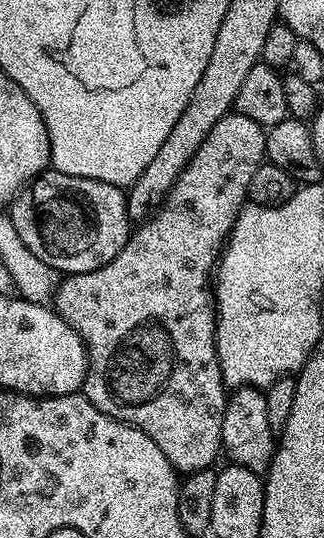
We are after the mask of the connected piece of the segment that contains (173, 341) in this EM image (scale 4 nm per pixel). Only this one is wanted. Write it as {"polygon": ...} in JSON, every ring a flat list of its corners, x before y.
{"polygon":[[230,113,222,117,211,129,211,133,203,141,203,145,191,157,191,161,179,173,179,177,173,183,173,187,165,196,159,209,154,210,140,224,141,227,132,232,125,247,107,265,103,265,94,271,88,271,82,275,65,275,60,280,59,290,55,296,55,310,71,329,85,343,85,354,89,357,89,370,85,372,83,394,85,398,95,405,103,413,107,413,113,419,121,423,129,423,132,427,138,427,159,449,163,449,163,457,171,461,173,470,178,473,190,471,203,471,214,466,217,455,222,454,221,434,223,433,223,413,227,402,227,388,225,378,221,375,221,366,217,364,217,308,215,306,215,291,211,286,211,280,215,275,215,268,219,262,219,256,229,238,237,216,241,214,247,203,251,177,255,177,255,169,259,169,261,163,266,162,265,157,265,133,266,128,261,127,251,117,243,117,236,113]]}

